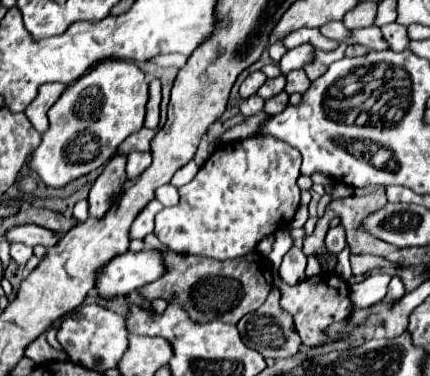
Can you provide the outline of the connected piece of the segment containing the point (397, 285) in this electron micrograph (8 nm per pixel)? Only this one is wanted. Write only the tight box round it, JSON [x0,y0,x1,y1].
[384,276,406,300]

